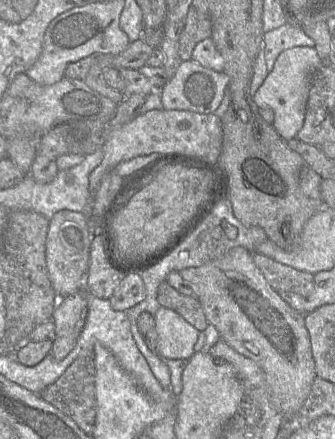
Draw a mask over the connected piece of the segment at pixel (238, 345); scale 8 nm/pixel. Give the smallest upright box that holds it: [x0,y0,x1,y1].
[179,247,317,421]

